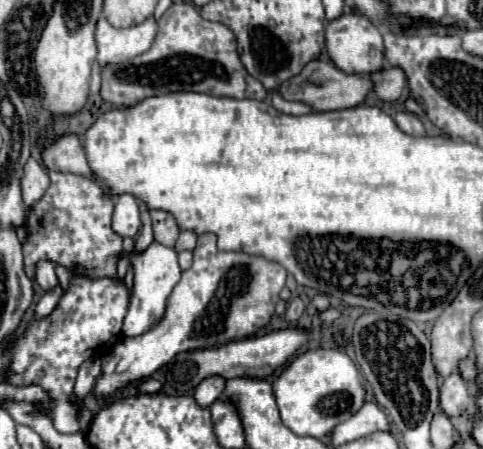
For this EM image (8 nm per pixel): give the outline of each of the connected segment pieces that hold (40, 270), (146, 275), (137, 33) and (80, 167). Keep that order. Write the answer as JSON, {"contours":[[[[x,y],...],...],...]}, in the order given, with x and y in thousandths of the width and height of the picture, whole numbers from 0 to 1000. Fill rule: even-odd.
{"contours":[[[[83,579],[75,588],[75,606],[70,606],[70,624],[83,633],[87,646],[108,646],[120,633],[116,606],[112,606],[112,584],[108,579]]],[[[317,537],[298,561],[275,557],[265,572],[277,592],[277,650],[273,650],[273,673],[269,673],[265,699],[257,708],[253,739],[261,748],[277,748],[277,744],[306,739],[340,704],[344,668],[373,624],[373,592],[369,592],[364,557],[335,548],[323,537]]],[[[207,40],[199,53],[203,143],[224,147],[298,120],[315,102],[323,67],[327,53],[319,40],[306,40],[302,49],[269,62],[236,62],[219,40]]],[[[157,298],[128,303],[116,316],[108,316],[104,325],[95,325],[87,339],[87,356],[99,379],[195,392],[182,361],[178,361],[170,312]]]]}

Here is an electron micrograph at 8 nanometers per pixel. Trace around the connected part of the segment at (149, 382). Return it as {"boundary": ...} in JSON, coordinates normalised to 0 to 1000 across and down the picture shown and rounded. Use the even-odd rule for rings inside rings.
{"boundary":[[[304,842],[282,855],[282,864],[294,875],[315,878],[331,873],[335,855],[317,842]]]}

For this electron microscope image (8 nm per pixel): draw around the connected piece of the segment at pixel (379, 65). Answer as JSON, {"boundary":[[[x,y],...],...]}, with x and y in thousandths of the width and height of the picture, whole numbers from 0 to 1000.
{"boundary":[[[708,31],[675,58],[675,107],[700,156],[716,165],[766,165],[795,151],[791,71],[745,31]]]}

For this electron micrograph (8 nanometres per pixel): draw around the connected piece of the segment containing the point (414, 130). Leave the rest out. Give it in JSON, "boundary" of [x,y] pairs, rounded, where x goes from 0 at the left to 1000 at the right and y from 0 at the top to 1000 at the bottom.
{"boundary":[[[824,249],[824,254],[816,258],[816,267],[820,267],[824,285],[828,285],[832,294],[841,294],[841,298],[853,298],[853,303],[878,303],[878,298],[882,298],[882,294],[878,294],[878,281],[874,281],[874,272],[861,263],[861,254]]]}

